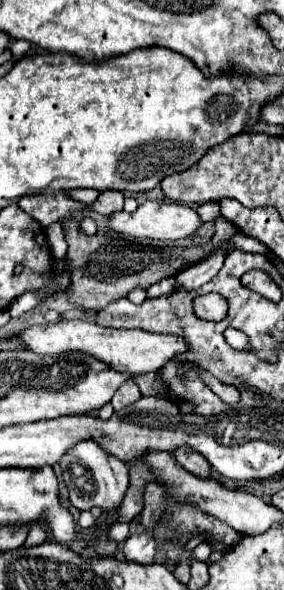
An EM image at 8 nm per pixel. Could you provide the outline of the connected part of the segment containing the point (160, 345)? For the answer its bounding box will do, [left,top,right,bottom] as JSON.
[19,321,189,373]

